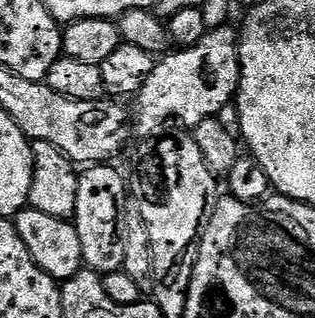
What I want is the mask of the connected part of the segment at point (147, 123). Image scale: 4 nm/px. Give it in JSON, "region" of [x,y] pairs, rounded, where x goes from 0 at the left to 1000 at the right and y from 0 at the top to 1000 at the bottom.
{"region":[[[727,79],[702,82],[695,94],[654,104],[635,138],[556,154],[524,176],[505,179],[483,214],[483,239],[457,264],[457,277],[432,302],[432,421],[441,437],[476,440],[517,415],[552,415],[568,403],[613,403],[663,371],[689,371],[711,336],[746,318],[756,289],[756,242],[768,204],[756,198],[759,110],[730,97]]]}

